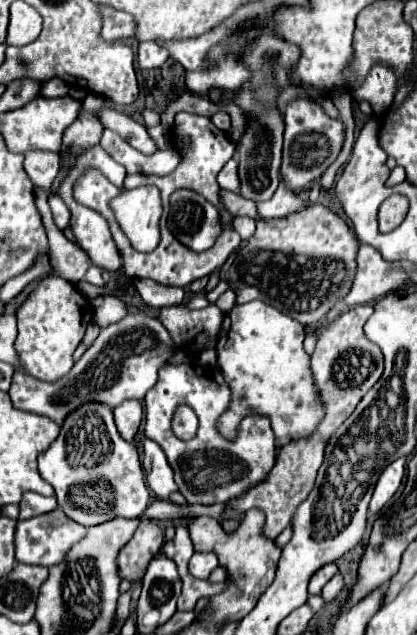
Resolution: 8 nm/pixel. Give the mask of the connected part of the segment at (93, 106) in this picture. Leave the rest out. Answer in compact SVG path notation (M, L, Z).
M88 93L84 97L84 109L80 111L78 119L64 131L64 143L60 155L66 157L68 153L76 155L82 149L96 145L102 137L102 123L94 117L94 111L102 107L102 97L96 93Z

